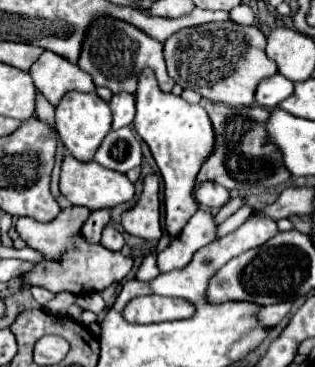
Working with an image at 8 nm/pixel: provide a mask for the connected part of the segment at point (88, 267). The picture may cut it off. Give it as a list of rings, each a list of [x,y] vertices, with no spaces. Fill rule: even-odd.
[[[69,206],[63,208],[55,220],[51,222],[35,222],[33,218],[19,218],[17,220],[17,232],[21,240],[27,242],[29,248],[37,250],[43,260],[37,262],[35,270],[39,270],[37,276],[23,276],[23,282],[29,286],[43,286],[51,292],[73,292],[73,294],[85,294],[85,292],[101,292],[107,286],[121,282],[129,270],[133,268],[133,258],[123,256],[121,252],[107,250],[103,244],[89,244],[81,228],[91,216],[91,210],[79,208],[79,206]]]

